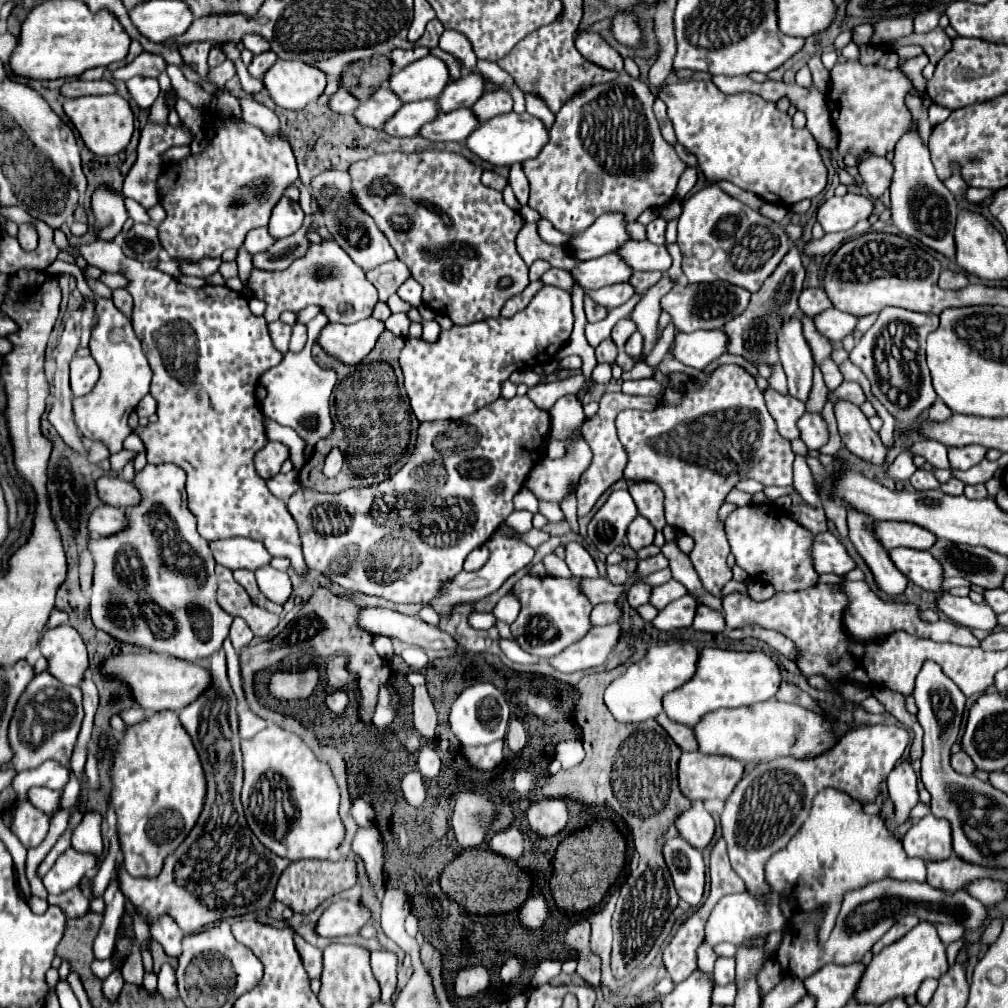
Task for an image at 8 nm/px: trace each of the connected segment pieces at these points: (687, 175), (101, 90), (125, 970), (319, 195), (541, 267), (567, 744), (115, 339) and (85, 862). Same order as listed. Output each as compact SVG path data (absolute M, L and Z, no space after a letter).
M686 167L686 171L682 173L680 181L678 181L678 187L676 187L676 197L678 199L684 199L686 193L696 185L698 181L698 171L694 167Z
M70 79L60 87L64 97L84 97L84 95L108 95L116 93L116 87L110 81L84 81L84 79Z
M132 953L120 971L122 971L126 983L142 985L144 983L144 969L142 969L142 957L140 957L140 953Z
M328 169L328 171L320 173L312 181L310 187L316 195L316 201L318 201L320 209L324 209L326 229L332 233L334 241L352 257L352 261L356 265L360 265L364 271L370 271L376 265L384 265L388 261L394 261L396 253L390 247L388 239L376 229L374 221L362 209L356 209L350 193L348 193L348 185L350 185L348 173L346 171L334 171L334 169Z
M534 261L534 263L530 265L530 273L528 273L530 281L540 279L548 269L550 269L550 263L548 263L548 261Z
M578 739L560 741L560 743L556 745L556 759L560 761L562 769L570 769L570 767L582 763L582 759L584 759L582 743L580 743Z
M110 299L96 301L96 315L98 323L92 329L90 353L100 367L100 379L88 395L72 401L72 411L74 421L86 439L100 439L110 453L118 453L122 451L122 441L132 433L128 427L128 417L136 409L138 401L148 393L152 369L144 357L140 339L132 331L130 319L122 315L122 311L116 309Z
M68 849L58 857L54 867L44 875L42 883L50 895L60 895L68 891L70 887L76 887L80 879L90 873L90 869L96 865L96 857L80 855L74 849Z

